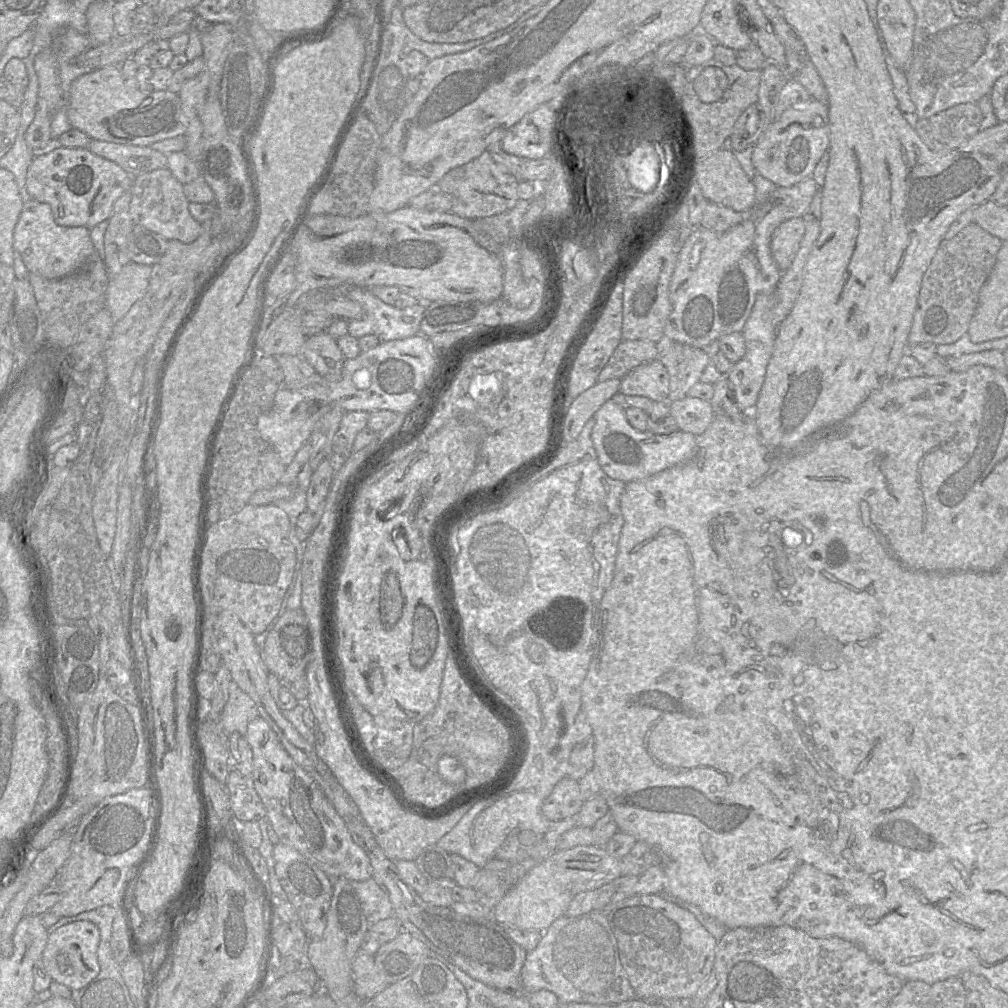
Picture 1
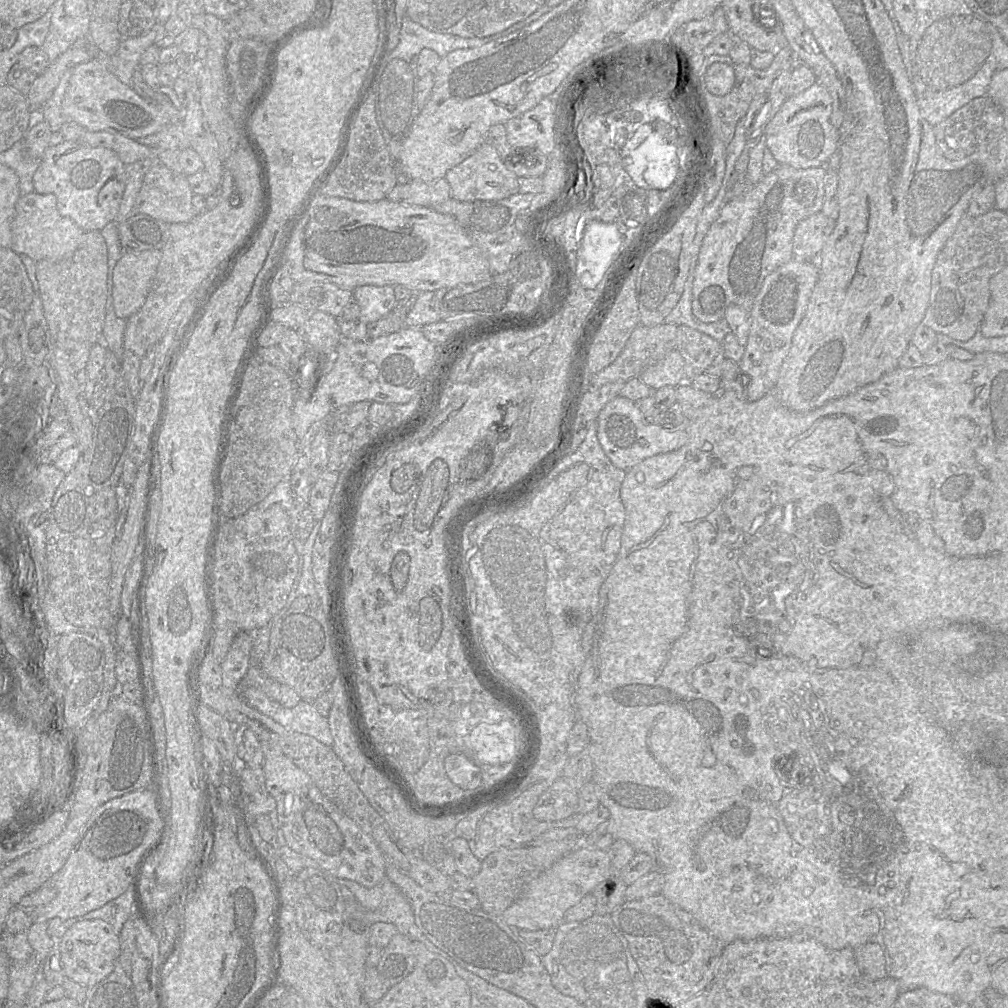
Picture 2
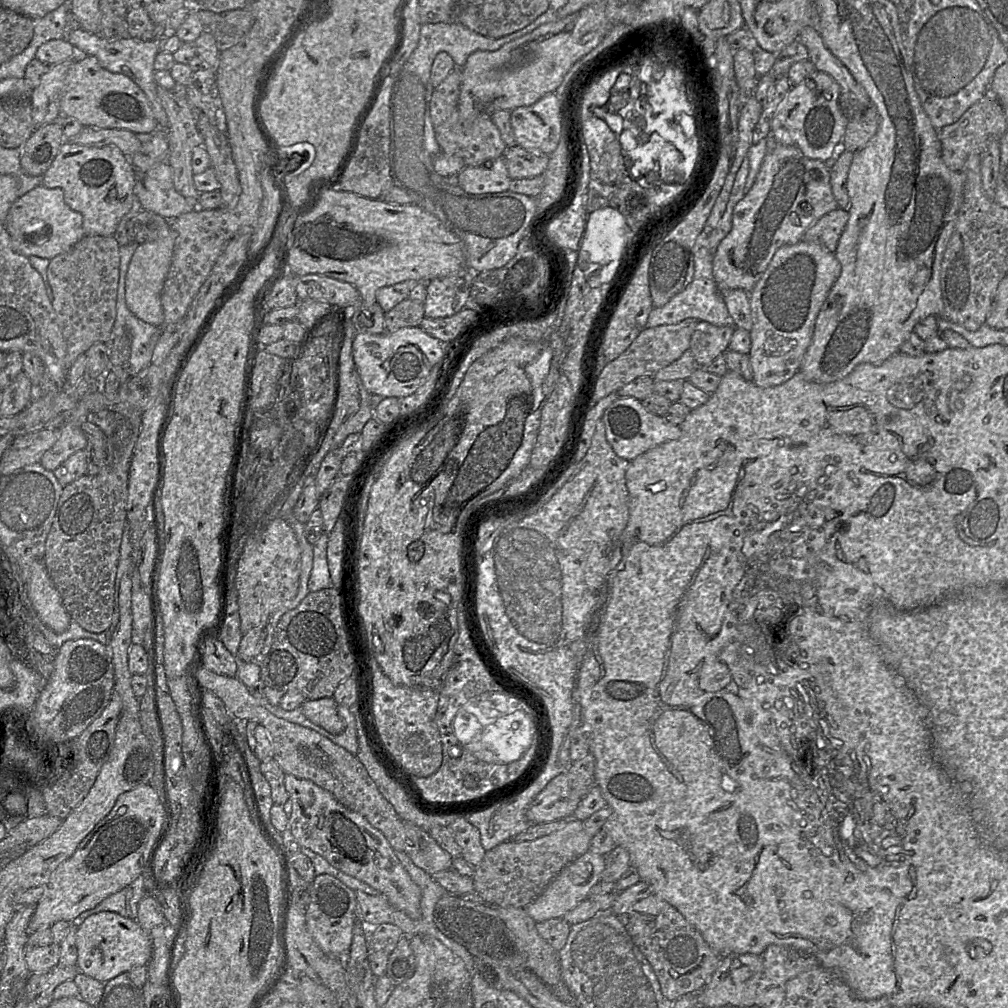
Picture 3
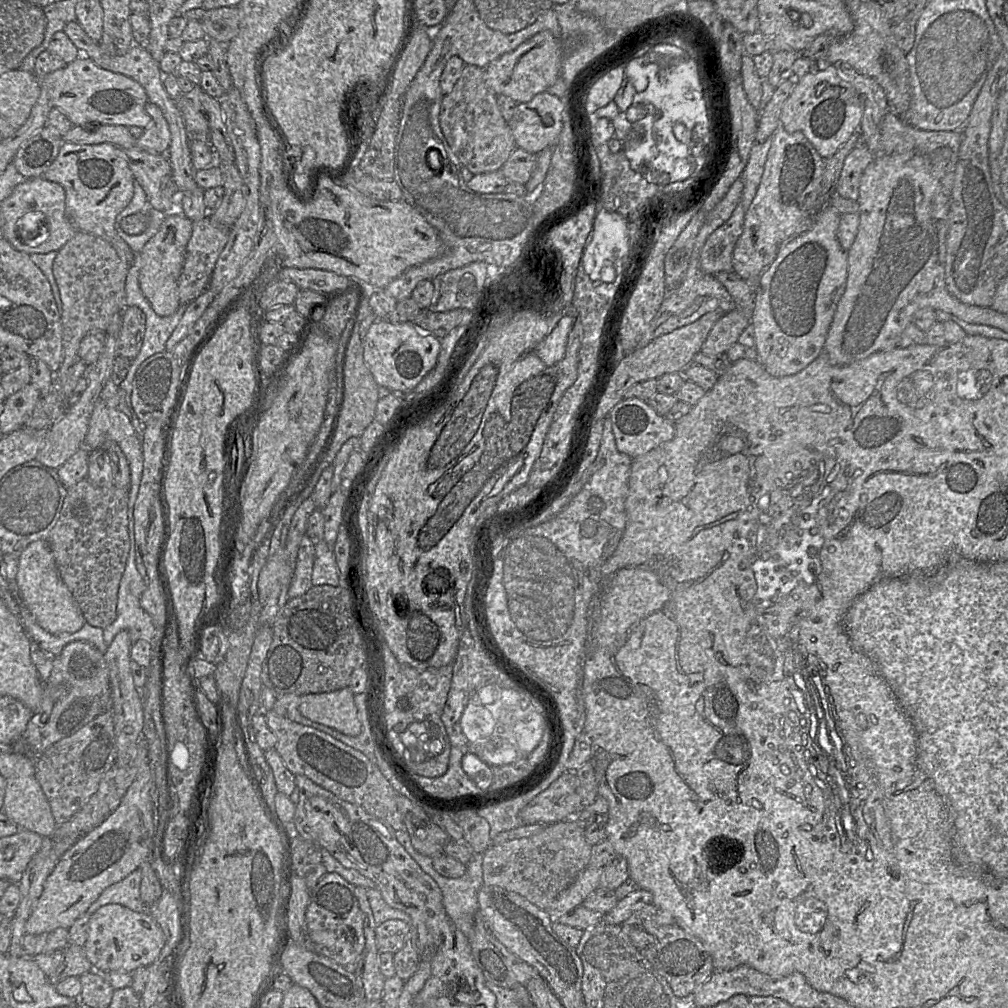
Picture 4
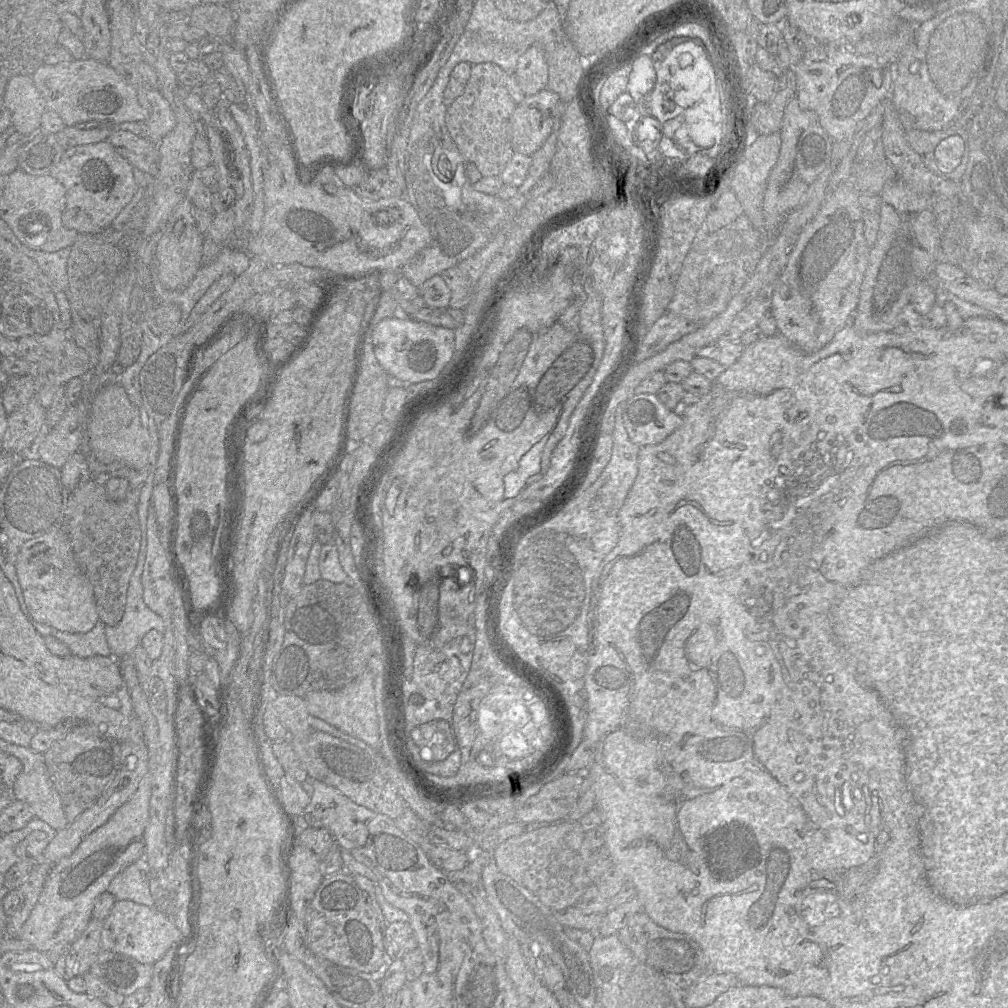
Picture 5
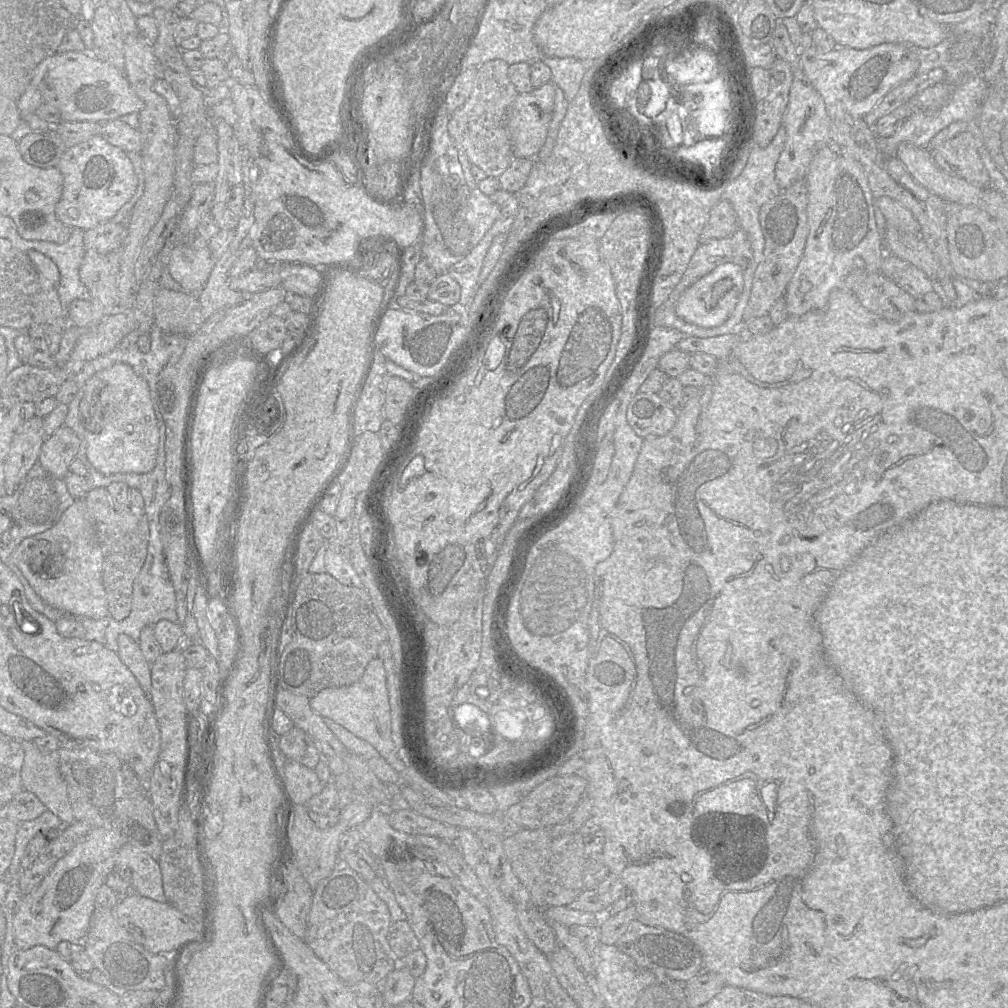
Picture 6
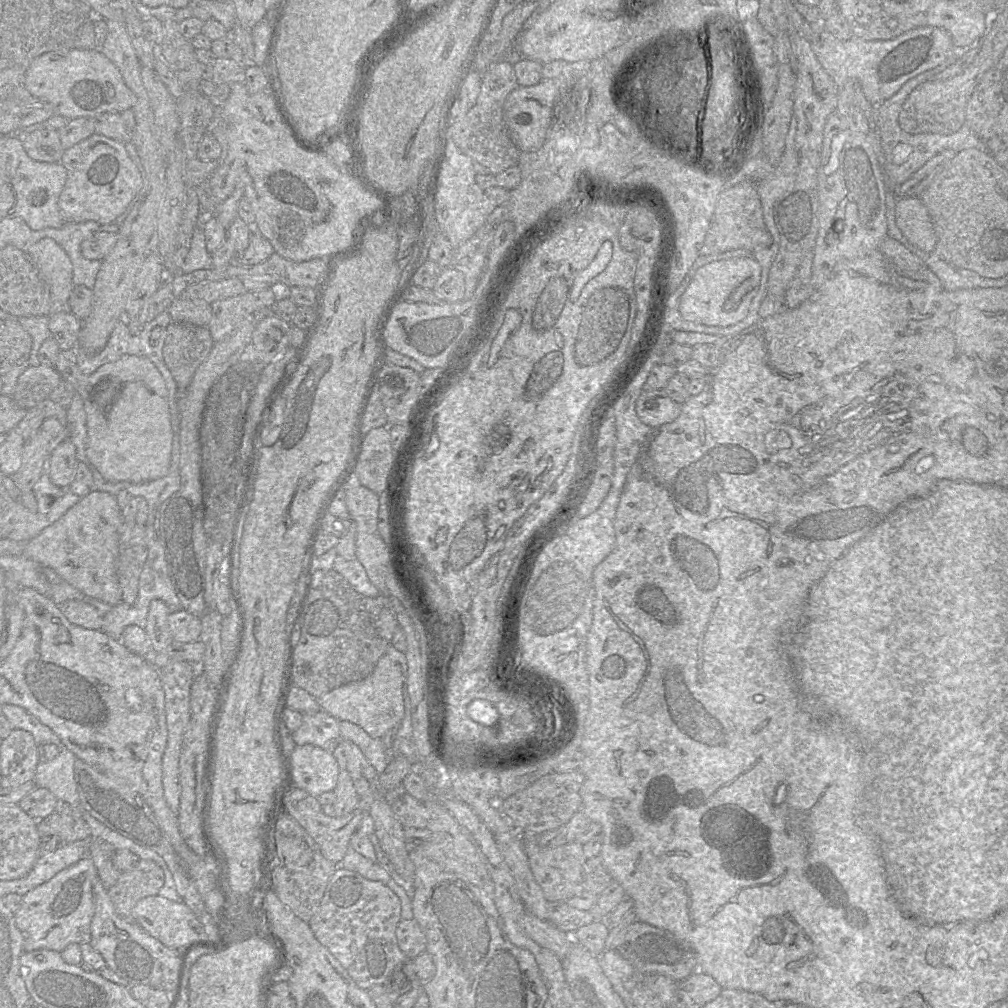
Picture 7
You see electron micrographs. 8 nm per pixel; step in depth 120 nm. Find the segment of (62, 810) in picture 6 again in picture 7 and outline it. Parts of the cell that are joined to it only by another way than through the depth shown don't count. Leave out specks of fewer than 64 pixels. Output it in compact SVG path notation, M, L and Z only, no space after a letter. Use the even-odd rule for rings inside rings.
M61 748L53 760L37 765L33 779L35 786L48 789L60 805L78 807L79 796L74 779L74 763L77 759L70 750Z

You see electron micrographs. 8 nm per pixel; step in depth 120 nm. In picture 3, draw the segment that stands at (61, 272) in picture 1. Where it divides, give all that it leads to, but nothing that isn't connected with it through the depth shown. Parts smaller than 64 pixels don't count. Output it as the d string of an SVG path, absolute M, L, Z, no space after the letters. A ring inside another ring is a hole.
M42 184L17 198L9 209L5 228L16 252L25 257L36 256L48 260L69 251L85 236L83 217L65 203L63 190L46 188ZM44 229L48 229L46 240L36 242L35 236L39 236Z

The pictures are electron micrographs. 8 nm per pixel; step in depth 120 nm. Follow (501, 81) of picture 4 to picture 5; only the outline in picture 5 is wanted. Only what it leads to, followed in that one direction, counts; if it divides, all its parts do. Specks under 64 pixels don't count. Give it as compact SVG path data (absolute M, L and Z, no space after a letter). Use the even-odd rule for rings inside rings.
M532 44L518 58L513 72L526 96L534 95L546 87L548 67L540 44Z

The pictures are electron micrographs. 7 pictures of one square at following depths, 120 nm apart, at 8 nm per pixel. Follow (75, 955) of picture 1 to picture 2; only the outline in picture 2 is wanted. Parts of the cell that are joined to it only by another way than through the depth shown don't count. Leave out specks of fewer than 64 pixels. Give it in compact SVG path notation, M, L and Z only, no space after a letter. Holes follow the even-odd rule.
M101 919L77 921L61 937L58 945L66 977L86 987L92 987L107 977L120 954L119 933Z

